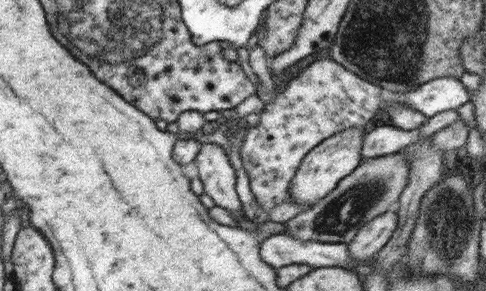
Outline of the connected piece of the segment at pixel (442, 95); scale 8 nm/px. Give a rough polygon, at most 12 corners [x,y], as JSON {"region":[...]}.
{"region":[[439,77],[406,92],[385,91],[430,118],[470,100],[460,78]]}

